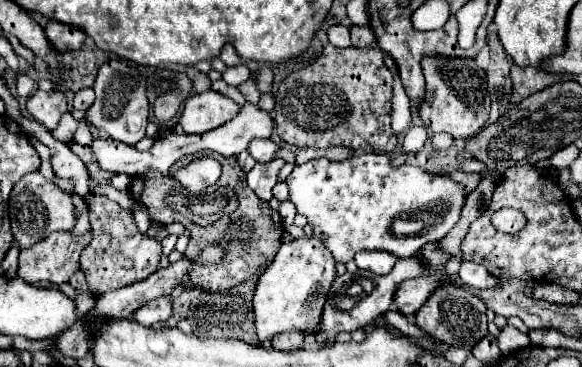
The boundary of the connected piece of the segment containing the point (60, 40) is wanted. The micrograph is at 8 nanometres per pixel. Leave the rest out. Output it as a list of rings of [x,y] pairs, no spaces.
[[[44,19],[42,27],[44,27],[44,33],[46,33],[46,39],[48,39],[50,47],[54,47],[58,53],[80,49],[80,45],[86,37],[80,29],[68,27],[68,25],[58,23],[58,21],[46,21]]]

